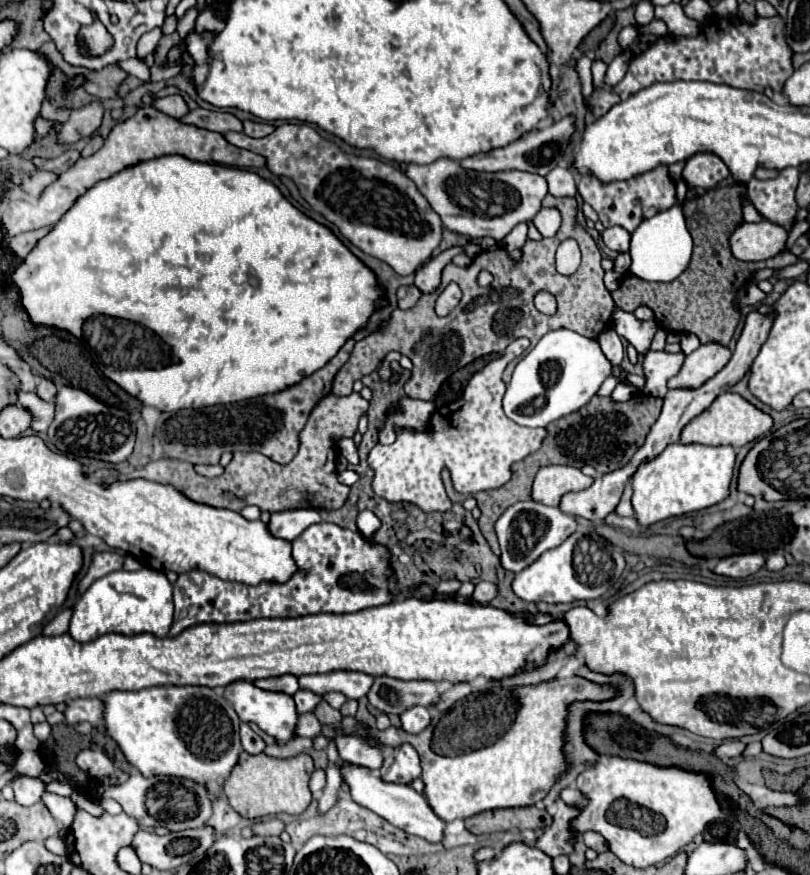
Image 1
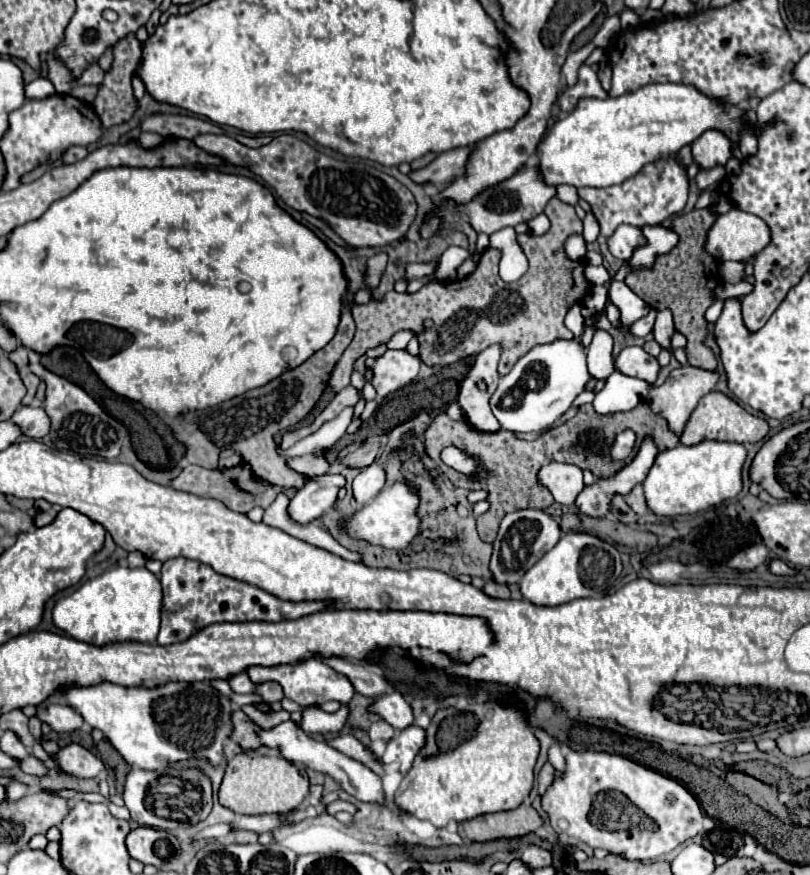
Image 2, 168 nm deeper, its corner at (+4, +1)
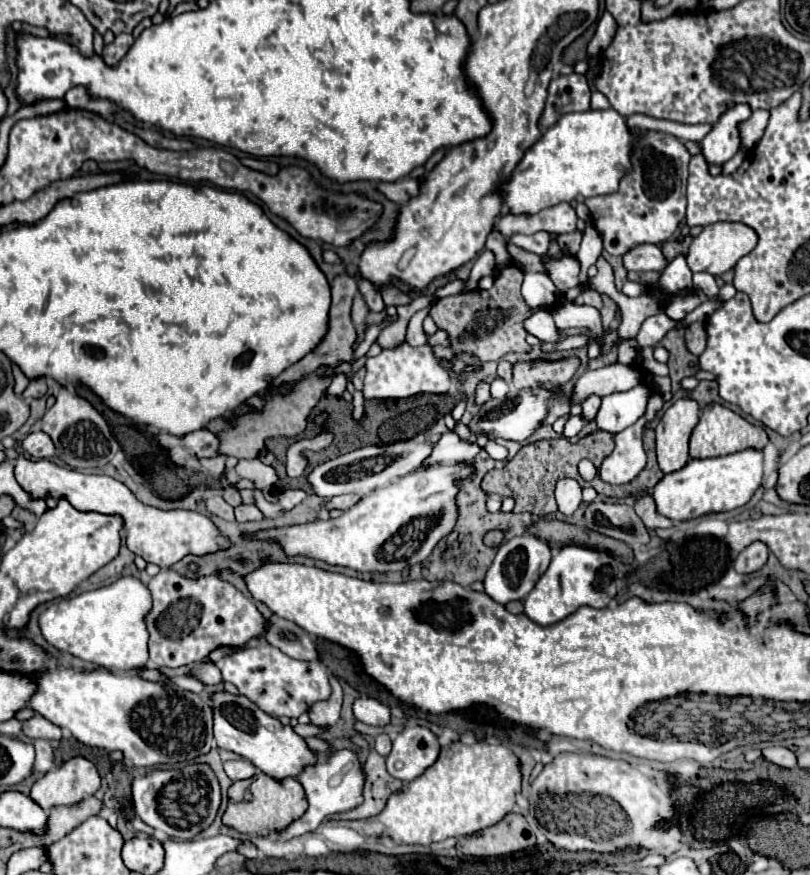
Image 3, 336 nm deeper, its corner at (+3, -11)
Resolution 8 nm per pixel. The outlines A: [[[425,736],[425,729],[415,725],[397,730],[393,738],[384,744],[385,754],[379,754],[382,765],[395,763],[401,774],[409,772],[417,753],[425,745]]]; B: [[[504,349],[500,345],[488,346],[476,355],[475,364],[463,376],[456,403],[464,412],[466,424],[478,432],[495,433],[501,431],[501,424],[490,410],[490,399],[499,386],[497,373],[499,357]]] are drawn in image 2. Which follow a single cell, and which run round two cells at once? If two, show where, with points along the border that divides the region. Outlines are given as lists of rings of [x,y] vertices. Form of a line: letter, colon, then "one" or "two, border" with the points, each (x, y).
A: one
B: one

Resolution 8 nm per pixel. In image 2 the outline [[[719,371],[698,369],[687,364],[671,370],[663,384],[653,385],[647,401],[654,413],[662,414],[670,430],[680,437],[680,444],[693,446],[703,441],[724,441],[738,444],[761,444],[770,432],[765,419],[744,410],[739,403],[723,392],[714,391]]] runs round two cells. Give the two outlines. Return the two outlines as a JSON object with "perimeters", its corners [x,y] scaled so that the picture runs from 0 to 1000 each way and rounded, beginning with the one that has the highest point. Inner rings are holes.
{"perimeters":[[[[852,416],[840,417],[838,421],[828,423],[819,439],[805,441],[798,459],[804,463],[807,472],[817,473],[817,477],[821,477],[826,485],[827,491],[831,491],[833,497],[840,498],[843,490],[846,490],[846,483],[853,477],[865,455],[875,450],[875,448],[881,448],[885,435],[888,435],[888,427],[885,422],[870,423],[862,422],[860,418],[853,418]]],[[[881,447],[868,453],[856,469],[853,477],[846,483],[843,495],[838,498],[840,507],[856,510],[868,504],[894,504],[916,509],[926,505],[935,509],[943,504],[944,498],[952,491],[949,488],[944,479],[922,471],[901,453],[893,448]]]]}

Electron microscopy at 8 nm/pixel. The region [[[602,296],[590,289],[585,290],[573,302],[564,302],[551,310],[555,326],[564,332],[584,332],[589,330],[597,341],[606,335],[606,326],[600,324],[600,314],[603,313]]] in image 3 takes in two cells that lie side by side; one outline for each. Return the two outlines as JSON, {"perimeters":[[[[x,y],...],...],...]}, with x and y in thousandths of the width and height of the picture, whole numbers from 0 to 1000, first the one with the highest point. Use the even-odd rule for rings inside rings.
{"perimeters":[[[[728,330],[722,331],[720,336],[716,336],[711,343],[707,343],[707,345],[711,345],[711,347],[721,347],[721,349],[728,349],[733,350],[736,353],[744,353],[744,346],[743,346],[743,338],[738,334]]],[[[696,345],[693,350],[680,354],[685,373],[696,379],[721,379],[727,377],[730,384],[737,390],[743,389],[748,383],[748,373],[741,370],[741,359],[744,354],[733,350],[711,347],[711,345]]]]}

